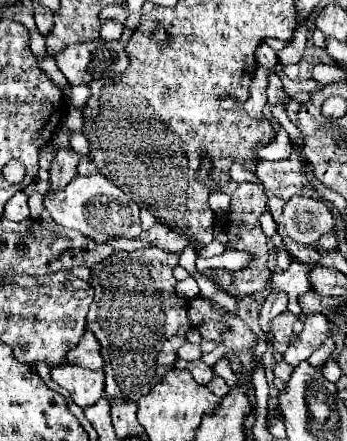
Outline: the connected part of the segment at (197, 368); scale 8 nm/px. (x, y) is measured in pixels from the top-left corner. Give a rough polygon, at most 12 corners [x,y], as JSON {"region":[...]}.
{"region":[[201,359],[175,361],[177,369],[187,369],[199,385],[215,377]]}

